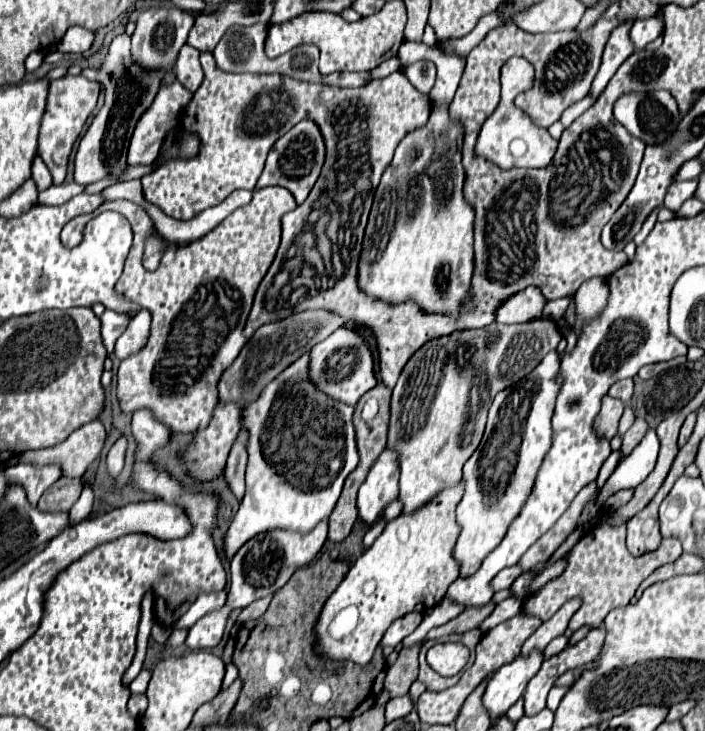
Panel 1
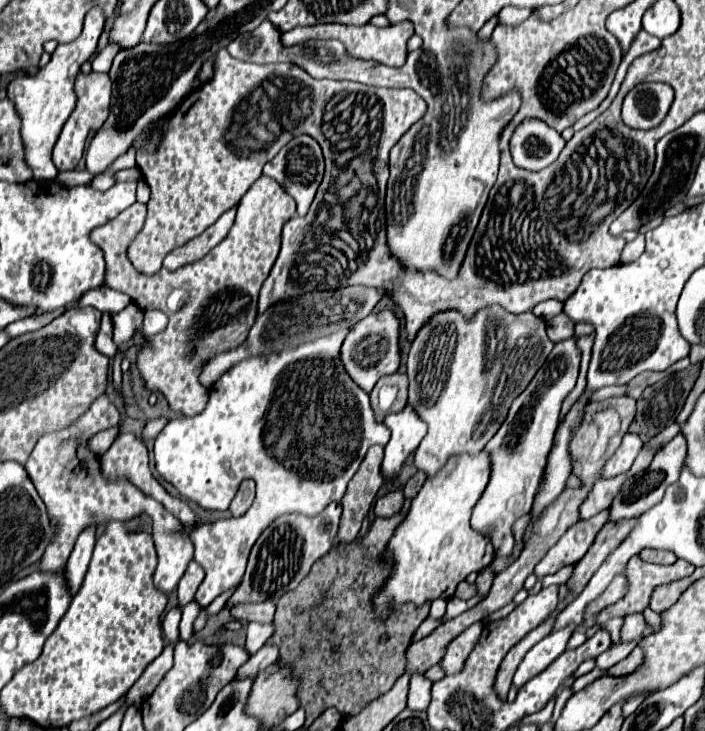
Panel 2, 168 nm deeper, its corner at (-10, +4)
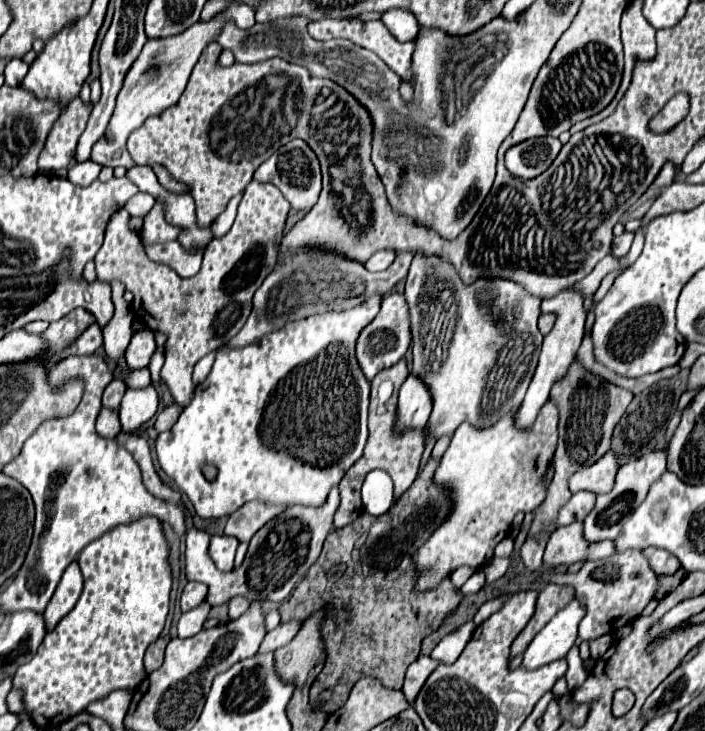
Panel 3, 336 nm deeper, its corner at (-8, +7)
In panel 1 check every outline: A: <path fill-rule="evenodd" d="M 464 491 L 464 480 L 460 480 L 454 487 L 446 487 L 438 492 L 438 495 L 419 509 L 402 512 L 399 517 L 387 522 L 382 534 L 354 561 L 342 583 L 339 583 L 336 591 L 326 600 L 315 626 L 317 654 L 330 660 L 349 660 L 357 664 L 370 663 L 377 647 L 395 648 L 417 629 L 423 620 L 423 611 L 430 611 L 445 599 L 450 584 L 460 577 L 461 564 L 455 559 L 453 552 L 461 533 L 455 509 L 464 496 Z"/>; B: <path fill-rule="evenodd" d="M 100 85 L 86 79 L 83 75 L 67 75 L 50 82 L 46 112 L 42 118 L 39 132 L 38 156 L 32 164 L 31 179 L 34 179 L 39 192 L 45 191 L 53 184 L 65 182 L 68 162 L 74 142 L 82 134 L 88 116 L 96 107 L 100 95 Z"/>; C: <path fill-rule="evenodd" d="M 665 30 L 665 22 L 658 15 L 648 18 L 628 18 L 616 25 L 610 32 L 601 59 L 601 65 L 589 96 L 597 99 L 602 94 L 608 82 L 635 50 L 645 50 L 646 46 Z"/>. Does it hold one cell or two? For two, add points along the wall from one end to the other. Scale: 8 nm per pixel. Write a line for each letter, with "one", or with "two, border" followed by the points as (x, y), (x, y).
A: two, border (421, 614), (418, 611), (410, 611), (400, 616), (382, 635), (378, 643), (379, 645)
B: two, border (38, 155), (48, 169), (53, 183)
C: two, border (635, 19), (629, 31), (629, 37), (635, 49)

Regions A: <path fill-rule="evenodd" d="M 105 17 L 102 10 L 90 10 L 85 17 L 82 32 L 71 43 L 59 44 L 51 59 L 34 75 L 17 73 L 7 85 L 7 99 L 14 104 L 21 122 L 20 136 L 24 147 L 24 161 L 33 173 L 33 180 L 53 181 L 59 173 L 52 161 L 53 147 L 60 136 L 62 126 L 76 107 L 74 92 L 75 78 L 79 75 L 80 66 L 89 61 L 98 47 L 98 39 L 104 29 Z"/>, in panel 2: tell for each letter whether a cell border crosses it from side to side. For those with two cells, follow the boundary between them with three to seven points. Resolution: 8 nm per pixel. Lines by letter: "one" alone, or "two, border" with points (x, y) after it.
A: one

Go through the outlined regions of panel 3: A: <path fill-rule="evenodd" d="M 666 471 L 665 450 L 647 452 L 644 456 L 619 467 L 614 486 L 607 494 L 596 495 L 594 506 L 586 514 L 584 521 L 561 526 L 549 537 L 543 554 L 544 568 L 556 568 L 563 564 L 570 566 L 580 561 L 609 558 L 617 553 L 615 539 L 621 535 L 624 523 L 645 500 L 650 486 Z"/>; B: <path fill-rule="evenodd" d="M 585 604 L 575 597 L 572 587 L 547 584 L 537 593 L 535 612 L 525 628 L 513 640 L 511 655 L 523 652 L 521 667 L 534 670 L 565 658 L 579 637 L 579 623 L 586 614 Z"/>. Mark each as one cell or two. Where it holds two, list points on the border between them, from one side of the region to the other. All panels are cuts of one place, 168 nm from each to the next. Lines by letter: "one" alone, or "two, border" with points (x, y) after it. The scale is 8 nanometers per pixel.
A: two, border (581, 522), (582, 536), (590, 543), (598, 543), (606, 539), (614, 541)
B: two, border (575, 597), (572, 597), (531, 639), (523, 653)

